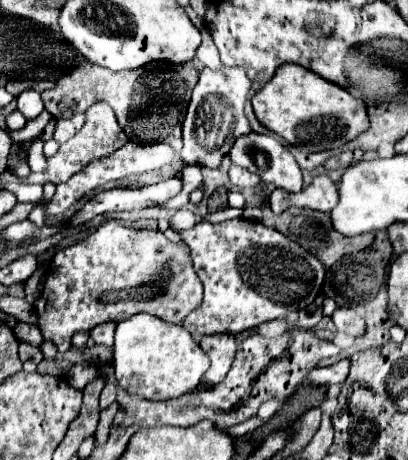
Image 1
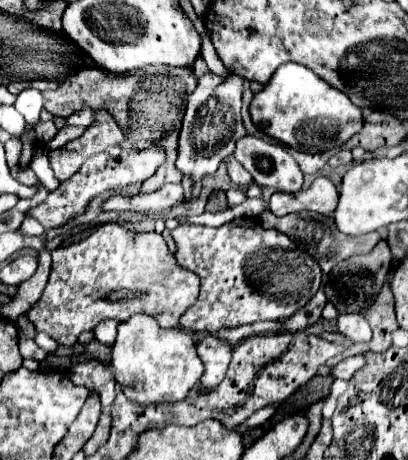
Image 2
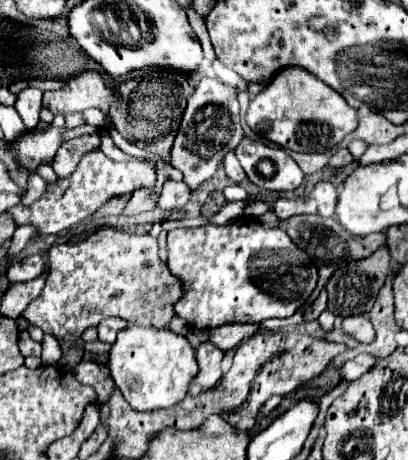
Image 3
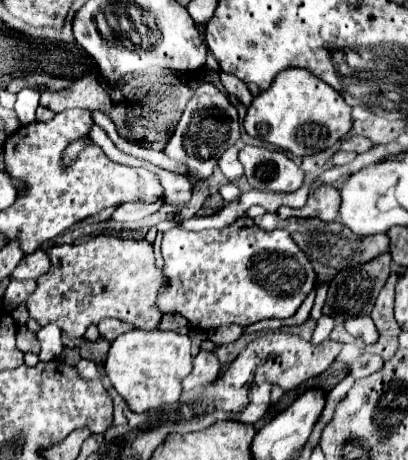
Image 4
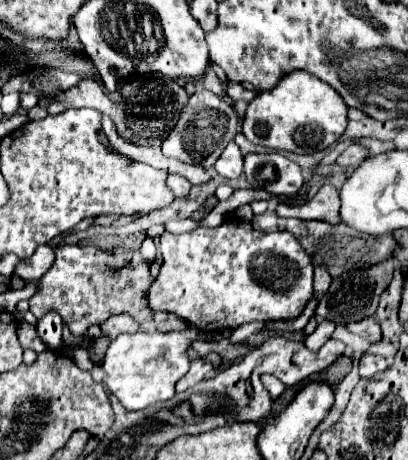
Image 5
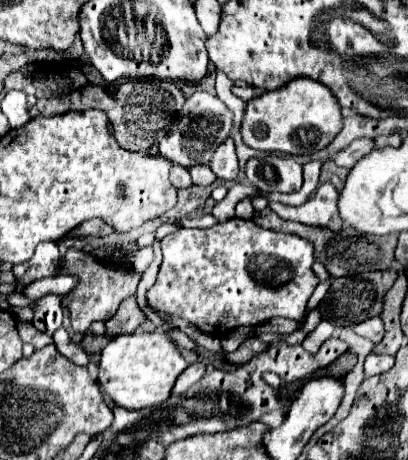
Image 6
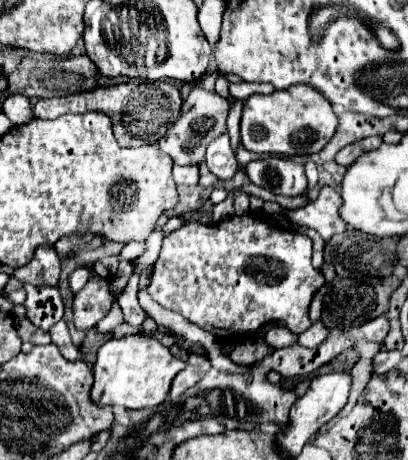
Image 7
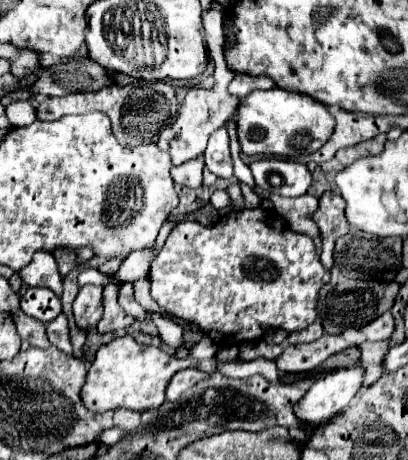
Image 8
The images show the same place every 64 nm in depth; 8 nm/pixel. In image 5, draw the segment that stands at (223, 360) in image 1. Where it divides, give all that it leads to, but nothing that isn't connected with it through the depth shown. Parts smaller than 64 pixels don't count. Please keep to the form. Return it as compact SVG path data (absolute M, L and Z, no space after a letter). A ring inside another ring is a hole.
M206 358L194 360L192 366L190 366L190 370L188 370L188 374L176 384L176 390L178 390L178 392L184 392L184 390L192 388L192 386L198 384L200 380L204 380L212 370L214 370L214 364L212 364L210 360L206 360Z

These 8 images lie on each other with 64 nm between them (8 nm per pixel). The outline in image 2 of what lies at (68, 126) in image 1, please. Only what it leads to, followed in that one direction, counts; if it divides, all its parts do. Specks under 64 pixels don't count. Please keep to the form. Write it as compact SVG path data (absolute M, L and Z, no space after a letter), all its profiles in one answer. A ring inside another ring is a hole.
M80 110L78 114L72 114L70 118L66 118L64 128L68 128L68 126L84 126L84 128L88 128L92 124L92 116L94 116L92 110Z

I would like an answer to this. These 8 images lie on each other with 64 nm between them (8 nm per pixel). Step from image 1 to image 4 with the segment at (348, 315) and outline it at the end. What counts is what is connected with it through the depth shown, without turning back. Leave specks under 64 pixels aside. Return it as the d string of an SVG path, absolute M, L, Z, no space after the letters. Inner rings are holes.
M370 316L346 320L344 326L346 326L346 330L348 330L352 336L362 338L366 344L372 344L372 342L378 340L378 332L376 332L376 326L374 326L374 322L372 322Z

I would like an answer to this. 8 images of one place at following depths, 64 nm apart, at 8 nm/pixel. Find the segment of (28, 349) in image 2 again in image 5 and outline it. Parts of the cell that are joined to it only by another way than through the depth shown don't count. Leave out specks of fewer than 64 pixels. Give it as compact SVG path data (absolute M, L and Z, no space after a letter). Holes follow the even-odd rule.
M20 322L18 324L18 340L22 344L22 348L32 348L34 352L44 352L44 342L38 338L36 328L30 326L28 322Z

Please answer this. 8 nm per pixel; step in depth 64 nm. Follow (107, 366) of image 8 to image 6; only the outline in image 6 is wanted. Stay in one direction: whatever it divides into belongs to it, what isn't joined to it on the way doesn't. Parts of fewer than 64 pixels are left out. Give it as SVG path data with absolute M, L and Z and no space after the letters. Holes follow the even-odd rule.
M136 332L112 338L102 350L98 368L98 382L106 396L126 410L140 410L166 402L176 378L188 368L188 362L182 358L172 336L164 332Z

